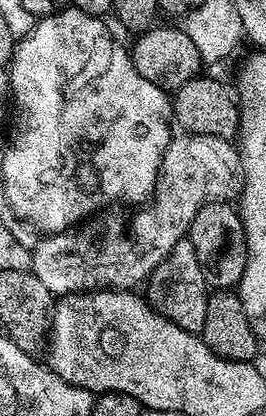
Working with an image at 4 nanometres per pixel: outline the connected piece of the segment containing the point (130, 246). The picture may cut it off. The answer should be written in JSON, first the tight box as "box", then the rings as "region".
{"box":[29,133,242,296],"region":[[[183,133],[168,144],[162,157],[156,197],[142,208],[147,210],[140,211],[131,220],[130,235],[122,234],[120,219],[103,213],[86,224],[91,226],[62,230],[59,234],[47,233],[38,238],[32,246],[29,269],[55,296],[95,290],[133,291],[138,288],[134,286],[141,282],[143,285],[149,279],[179,240],[189,235],[196,212],[209,198],[230,200],[233,194],[235,197],[241,192],[242,157],[238,155],[237,145],[216,136]]]}

